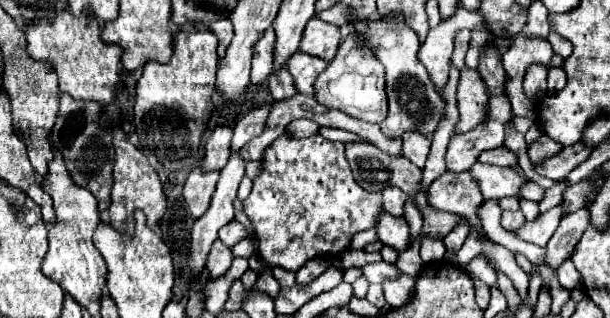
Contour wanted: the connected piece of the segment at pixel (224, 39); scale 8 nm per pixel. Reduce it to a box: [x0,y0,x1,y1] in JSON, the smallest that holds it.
[209,18,233,60]

